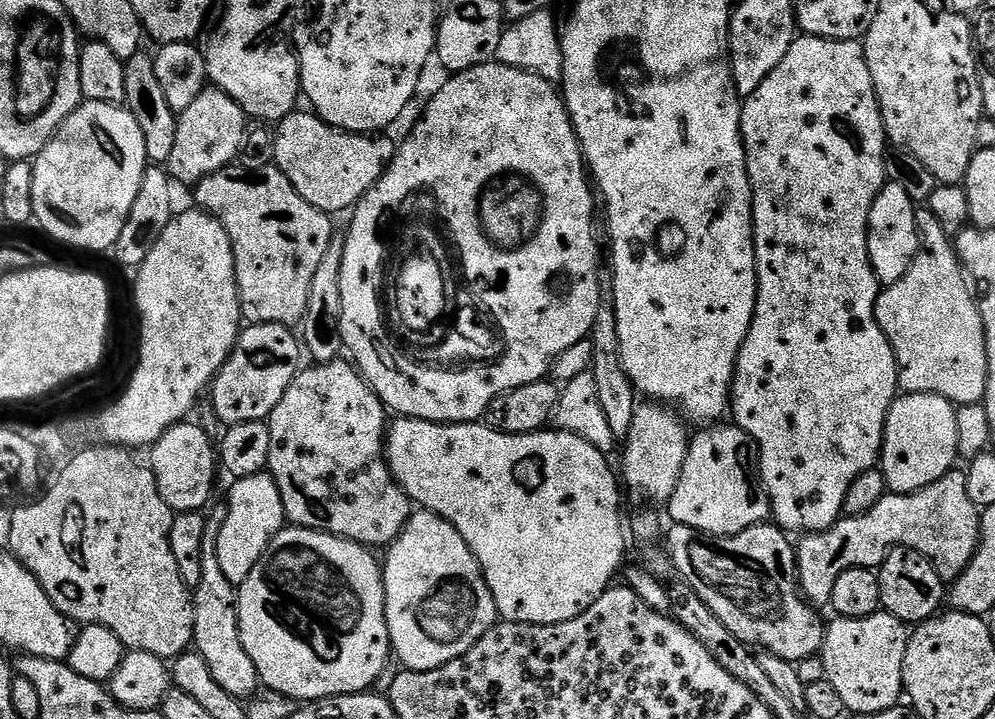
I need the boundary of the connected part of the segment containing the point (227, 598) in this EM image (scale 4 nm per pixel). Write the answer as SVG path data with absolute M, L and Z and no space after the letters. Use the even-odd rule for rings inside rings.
M225 503L211 507L211 514L206 518L206 533L203 535L202 546L202 575L193 591L195 606L195 626L193 647L199 655L206 659L210 667L210 674L218 681L218 686L226 690L231 696L245 699L257 691L259 676L254 662L251 661L245 647L242 646L240 623L237 620L236 586L229 582L226 574L219 565L217 554L218 536L221 534L222 524L226 520L228 507Z

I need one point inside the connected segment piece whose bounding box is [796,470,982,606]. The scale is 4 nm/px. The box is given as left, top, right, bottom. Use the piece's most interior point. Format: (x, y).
(941, 521)

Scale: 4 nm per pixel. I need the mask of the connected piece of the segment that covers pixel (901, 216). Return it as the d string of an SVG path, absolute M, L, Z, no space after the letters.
M885 183L884 188L874 198L868 215L868 249L870 262L881 285L898 282L910 270L920 249L920 231L916 225L918 206L902 190L902 186Z

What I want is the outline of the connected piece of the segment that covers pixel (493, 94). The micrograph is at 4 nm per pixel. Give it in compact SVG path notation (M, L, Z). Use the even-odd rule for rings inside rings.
M499 62L474 66L470 70L449 75L447 78L449 80L433 94L432 101L425 106L420 121L412 128L412 133L398 144L378 182L356 203L355 208L351 209L352 221L348 224L348 232L343 233L342 272L338 274L338 291L342 294L340 343L343 351L349 352L347 355L356 371L372 387L374 394L389 413L400 418L414 418L435 424L475 424L485 419L490 402L495 396L500 396L511 388L526 386L530 382L545 379L549 375L552 361L557 360L566 350L570 350L570 346L585 343L589 339L600 305L598 280L595 278L598 257L595 242L590 235L594 188L586 171L584 154L580 151L580 140L576 136L572 120L568 117L568 107L564 105L561 93L553 81L544 80L532 72L524 72L521 68L511 68ZM423 188L432 192L433 198L436 199L435 207L439 212L448 212L448 220L452 220L452 232L456 232L456 240L460 240L460 248L464 248L464 264L468 264L468 276L472 276L472 284L476 284L476 292L480 292L480 296L484 296L484 300L492 304L492 312L496 312L496 316L500 316L500 324L508 328L508 340L512 340L512 352L508 352L508 360L504 360L500 368L492 368L492 372L460 372L460 376L444 376L444 372L428 372L428 368L416 368L416 364L408 364L408 360L404 360L404 356L400 356L400 352L396 352L396 348L392 348L392 344L384 340L384 332L380 332L380 324L384 321L380 285L386 280L384 223L388 220L388 211L391 208L398 207L407 196L412 196Z

